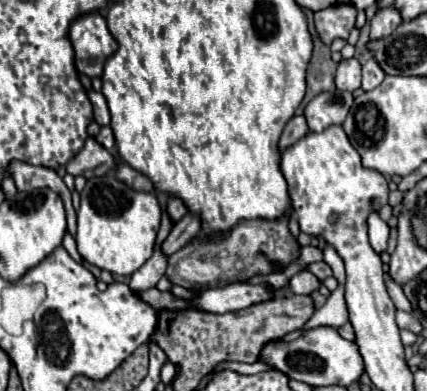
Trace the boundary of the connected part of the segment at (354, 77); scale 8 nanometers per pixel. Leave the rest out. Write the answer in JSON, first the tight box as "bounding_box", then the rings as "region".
{"bounding_box":[335,58,361,92],"region":[[[355,58],[341,60],[335,74],[335,84],[339,90],[347,90],[347,92],[361,88],[361,64]]]}

